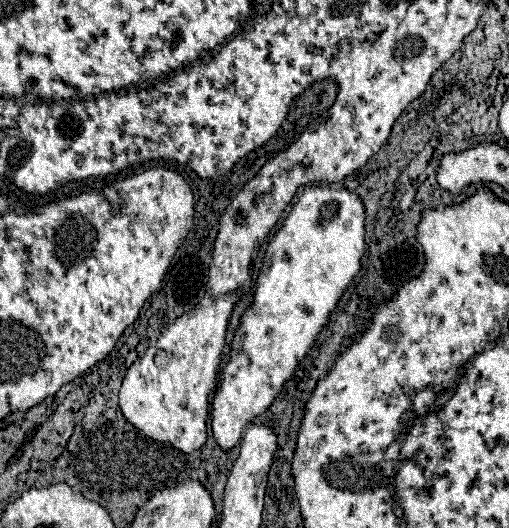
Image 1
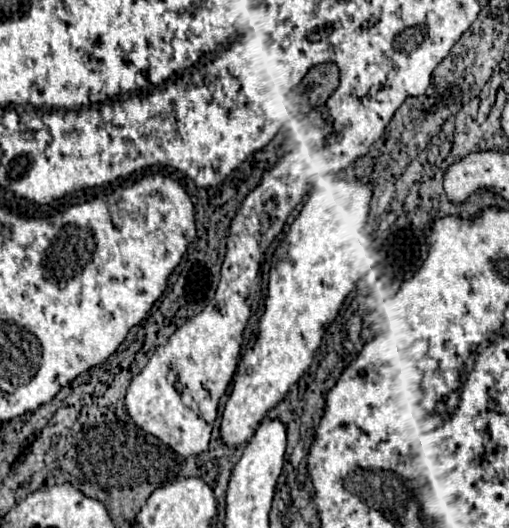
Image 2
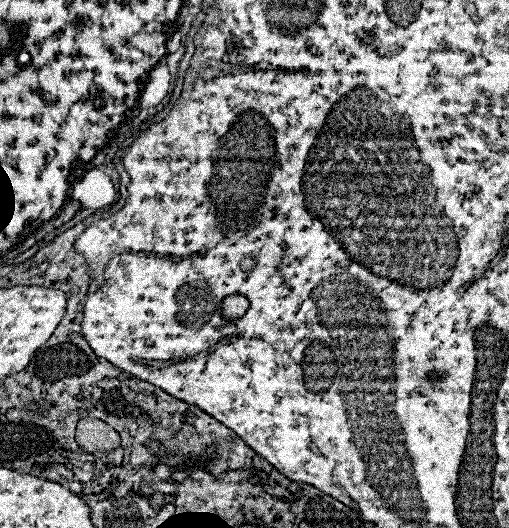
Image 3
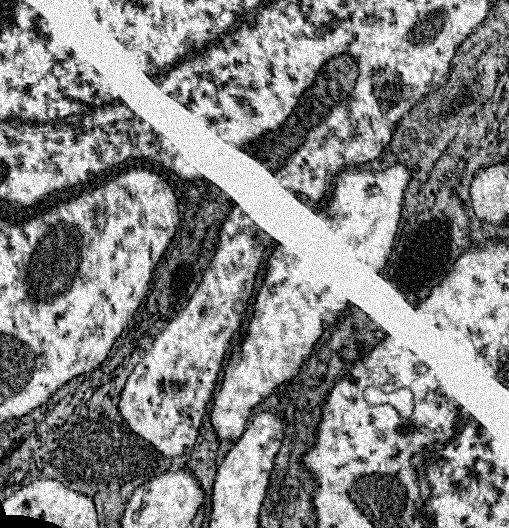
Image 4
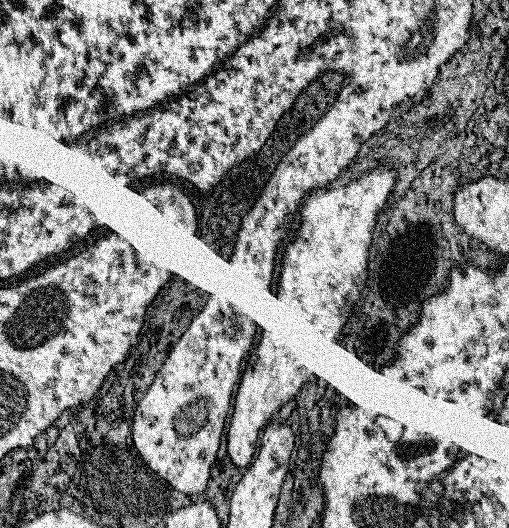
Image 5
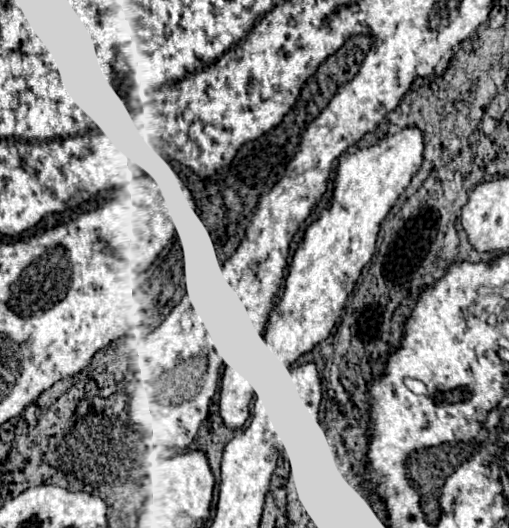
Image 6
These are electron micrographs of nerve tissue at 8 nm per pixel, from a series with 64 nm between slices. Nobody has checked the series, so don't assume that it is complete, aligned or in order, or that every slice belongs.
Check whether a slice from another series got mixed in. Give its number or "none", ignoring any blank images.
3

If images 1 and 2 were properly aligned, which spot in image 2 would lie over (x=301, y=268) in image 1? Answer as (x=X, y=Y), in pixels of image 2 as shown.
(x=304, y=273)

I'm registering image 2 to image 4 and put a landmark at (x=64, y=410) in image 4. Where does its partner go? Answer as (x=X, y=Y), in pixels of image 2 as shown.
(x=75, y=404)

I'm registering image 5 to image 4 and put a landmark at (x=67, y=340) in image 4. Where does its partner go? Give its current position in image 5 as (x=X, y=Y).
(x=58, y=373)

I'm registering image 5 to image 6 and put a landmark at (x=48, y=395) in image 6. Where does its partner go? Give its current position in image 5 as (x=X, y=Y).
(x=55, y=422)

